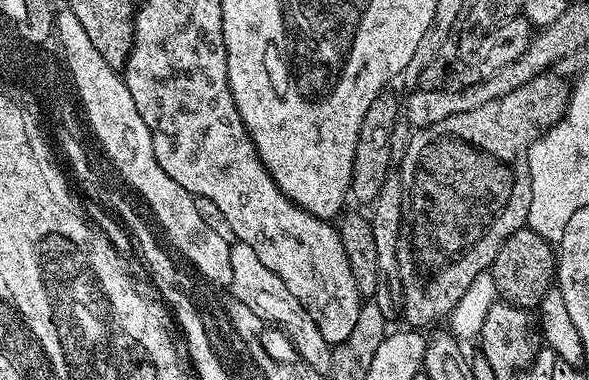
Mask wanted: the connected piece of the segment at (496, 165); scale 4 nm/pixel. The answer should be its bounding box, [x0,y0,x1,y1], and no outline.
[398,72,571,328]

